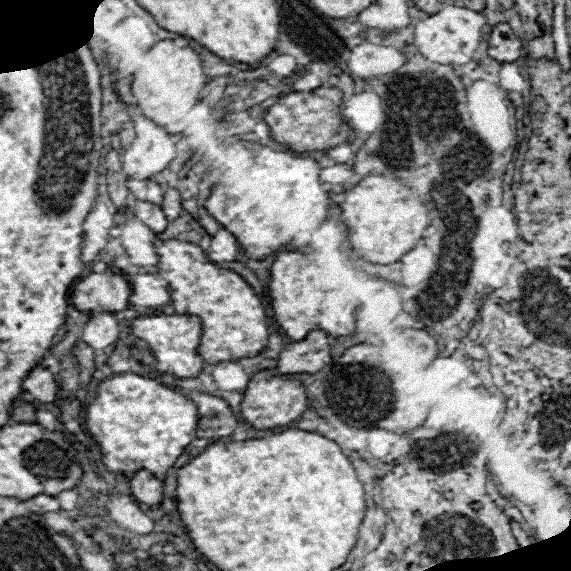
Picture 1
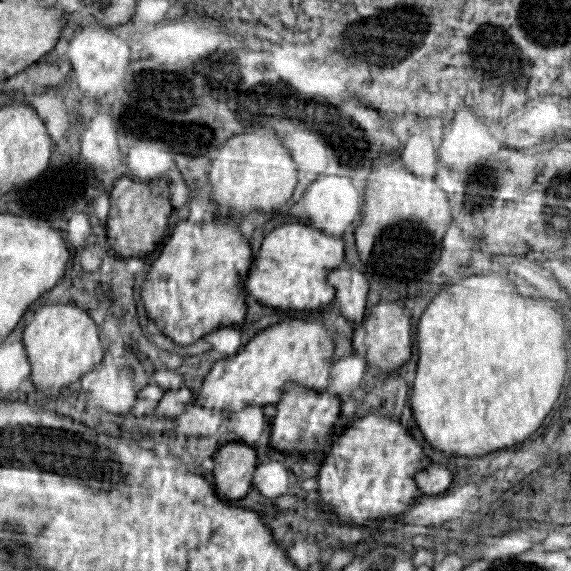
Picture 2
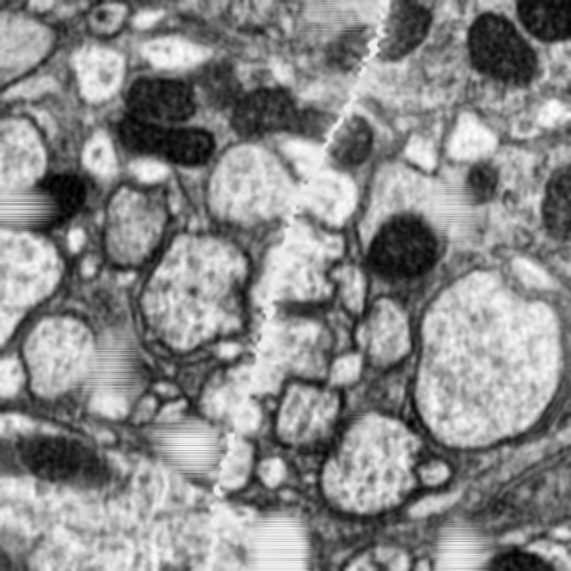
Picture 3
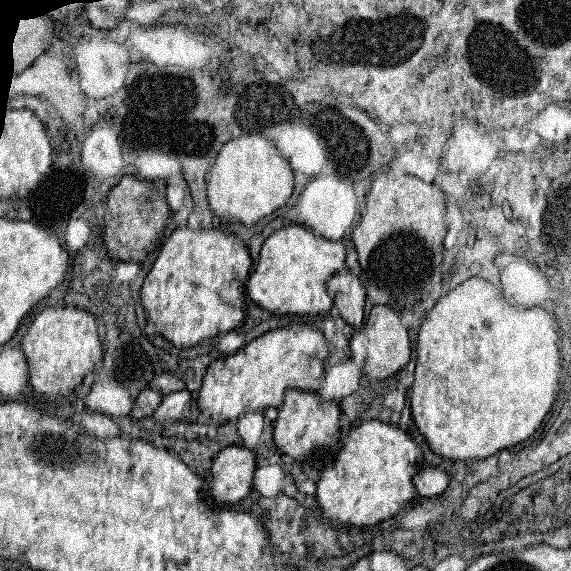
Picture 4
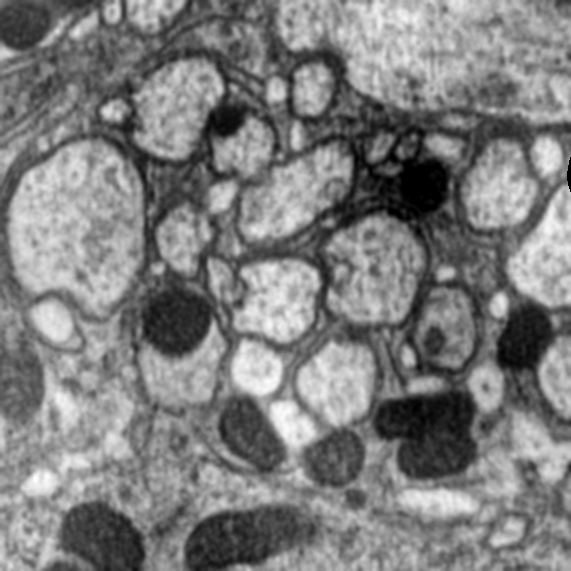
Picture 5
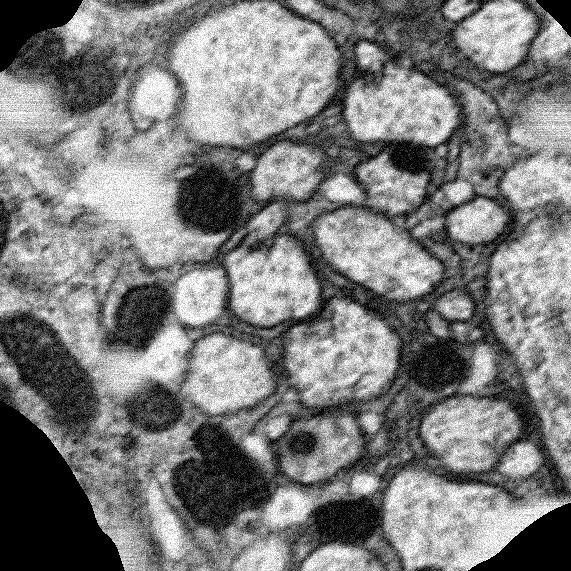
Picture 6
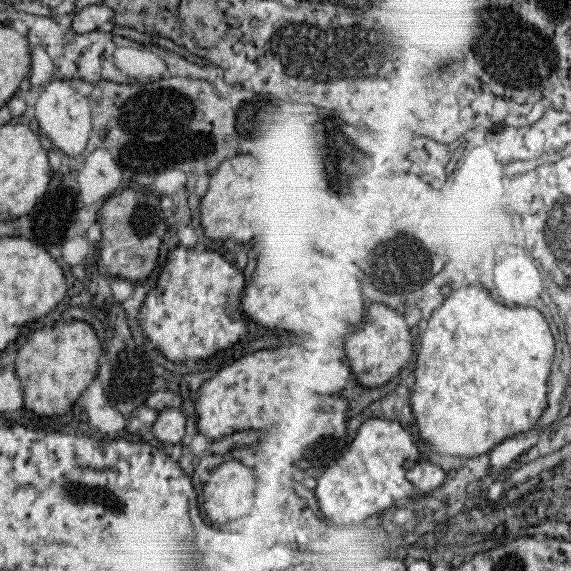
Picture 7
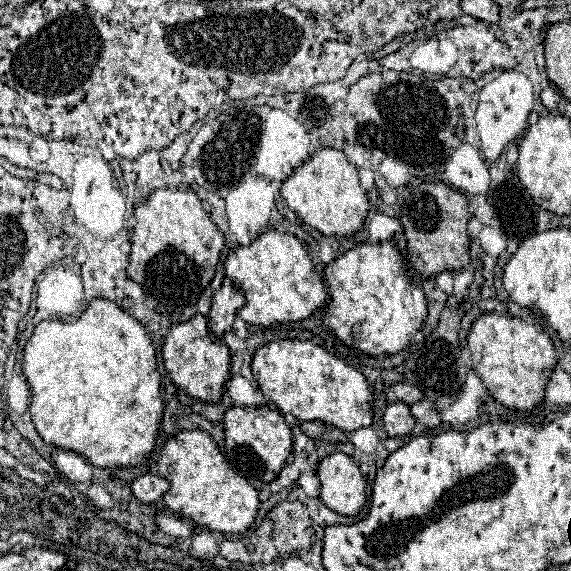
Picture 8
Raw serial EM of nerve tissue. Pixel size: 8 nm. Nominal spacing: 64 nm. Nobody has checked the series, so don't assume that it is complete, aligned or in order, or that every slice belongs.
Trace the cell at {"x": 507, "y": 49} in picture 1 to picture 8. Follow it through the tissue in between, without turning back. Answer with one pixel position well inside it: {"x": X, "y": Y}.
{"x": 482, "y": 8}

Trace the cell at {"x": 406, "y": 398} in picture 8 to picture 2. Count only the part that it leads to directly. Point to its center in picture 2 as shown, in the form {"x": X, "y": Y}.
{"x": 169, "y": 380}

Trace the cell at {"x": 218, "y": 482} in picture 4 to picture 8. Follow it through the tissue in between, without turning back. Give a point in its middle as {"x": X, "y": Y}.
{"x": 343, "y": 489}

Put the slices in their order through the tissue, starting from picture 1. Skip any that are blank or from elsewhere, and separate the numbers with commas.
1, 2, 3, 4, 5, 6, 7, 8

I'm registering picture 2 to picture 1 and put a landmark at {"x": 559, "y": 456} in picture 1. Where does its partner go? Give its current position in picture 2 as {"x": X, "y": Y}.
{"x": 531, "y": 66}

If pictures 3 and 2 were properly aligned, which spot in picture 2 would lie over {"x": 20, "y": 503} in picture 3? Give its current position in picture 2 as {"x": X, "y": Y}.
{"x": 22, "y": 495}

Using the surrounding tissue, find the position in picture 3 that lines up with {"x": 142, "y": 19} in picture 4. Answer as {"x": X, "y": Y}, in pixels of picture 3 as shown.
{"x": 140, "y": 27}

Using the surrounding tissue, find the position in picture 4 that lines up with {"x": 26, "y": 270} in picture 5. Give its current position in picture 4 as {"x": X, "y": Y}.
{"x": 540, "y": 338}

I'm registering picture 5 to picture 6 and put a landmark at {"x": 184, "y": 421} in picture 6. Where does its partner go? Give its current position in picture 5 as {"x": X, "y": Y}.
{"x": 362, "y": 437}

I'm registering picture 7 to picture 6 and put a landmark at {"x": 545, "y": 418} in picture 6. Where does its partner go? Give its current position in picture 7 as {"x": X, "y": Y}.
{"x": 26, "y": 434}

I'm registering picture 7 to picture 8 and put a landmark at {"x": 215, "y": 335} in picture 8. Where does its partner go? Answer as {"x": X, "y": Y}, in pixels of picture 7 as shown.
{"x": 356, "y": 325}

